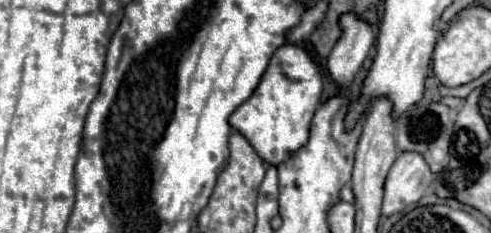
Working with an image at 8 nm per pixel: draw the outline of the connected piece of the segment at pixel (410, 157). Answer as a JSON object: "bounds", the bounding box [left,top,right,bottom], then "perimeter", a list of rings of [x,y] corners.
{"bounds":[383,153,433,215],"perimeter":[[[401,153],[385,179],[383,215],[397,215],[415,205],[429,189],[433,173],[419,153]]]}

